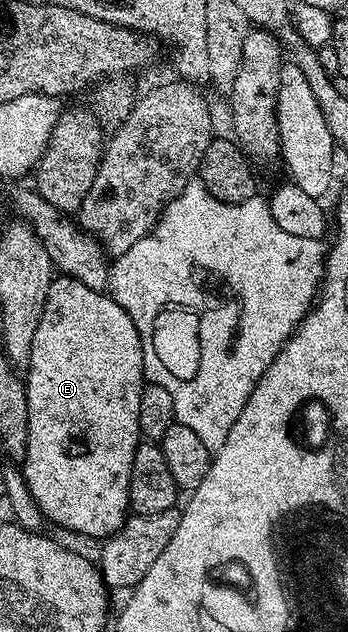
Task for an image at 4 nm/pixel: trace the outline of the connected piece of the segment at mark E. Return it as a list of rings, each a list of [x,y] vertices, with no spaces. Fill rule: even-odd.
[[[64,274],[54,279],[47,294],[47,302],[43,306],[43,318],[39,318],[39,330],[35,330],[35,338],[31,346],[31,358],[25,380],[25,393],[27,394],[27,418],[29,419],[29,437],[27,438],[27,454],[23,461],[25,481],[39,506],[42,517],[69,532],[78,532],[81,536],[101,536],[108,538],[116,536],[125,524],[129,506],[129,479],[131,478],[131,466],[135,458],[135,450],[141,436],[139,426],[139,394],[141,393],[145,379],[145,363],[143,362],[143,346],[139,338],[139,330],[135,330],[135,322],[113,301],[113,297],[105,292],[96,292],[83,282],[73,280]]]

